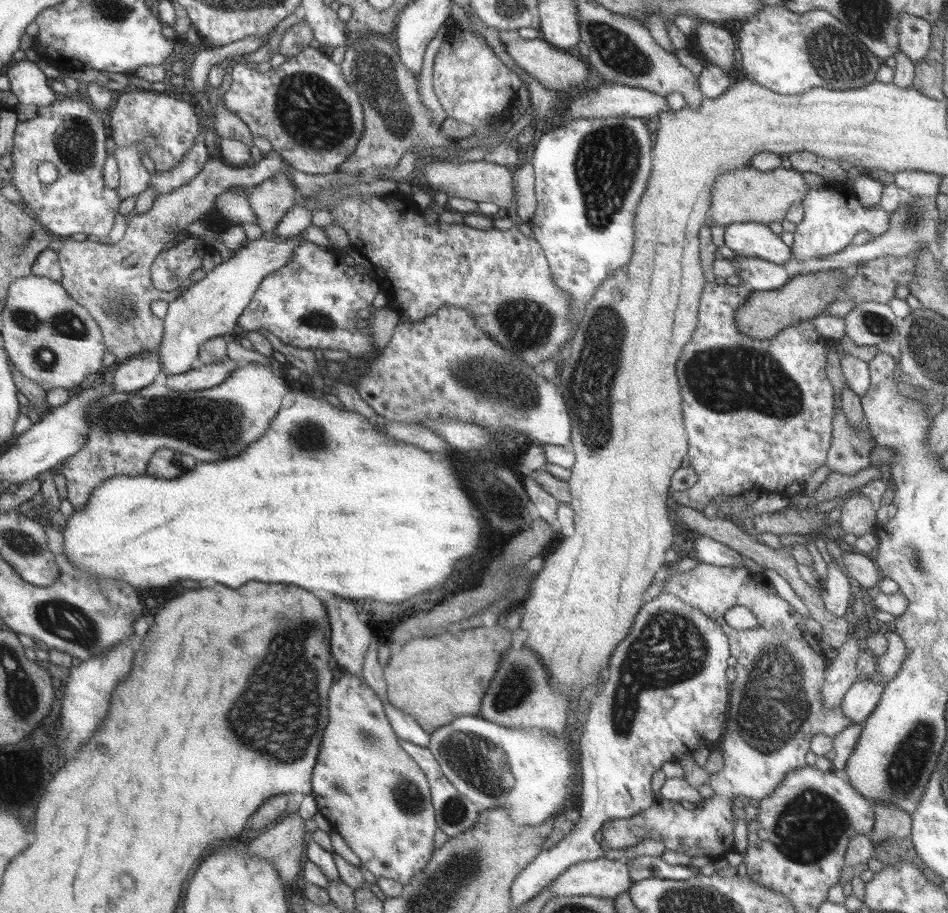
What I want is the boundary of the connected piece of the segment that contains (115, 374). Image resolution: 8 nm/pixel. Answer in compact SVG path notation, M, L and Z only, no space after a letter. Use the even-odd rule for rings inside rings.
M148 353L142 358L129 358L117 363L108 370L107 378L114 392L129 393L154 384L154 380L162 371L162 364L158 362L158 353Z

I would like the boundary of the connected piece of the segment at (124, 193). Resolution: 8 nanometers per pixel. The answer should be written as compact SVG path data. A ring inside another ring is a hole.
M116 146L111 151L119 164L119 186L116 188L119 195L126 199L144 192L151 184L153 174L150 174L140 161L140 156L145 154L143 148Z

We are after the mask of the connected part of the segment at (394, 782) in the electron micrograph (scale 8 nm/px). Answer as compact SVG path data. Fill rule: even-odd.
M354 674L341 675L331 686L328 699L329 725L324 729L311 786L318 812L360 858L361 867L374 876L410 882L434 857L434 834L438 830L430 786L419 763L400 745L384 709L384 702L371 686Z

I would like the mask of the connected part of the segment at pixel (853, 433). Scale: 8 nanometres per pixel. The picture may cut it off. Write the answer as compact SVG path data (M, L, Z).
M845 413L835 416L835 440L828 450L828 467L843 475L858 473L871 466L870 454L876 445L866 421L855 424Z

